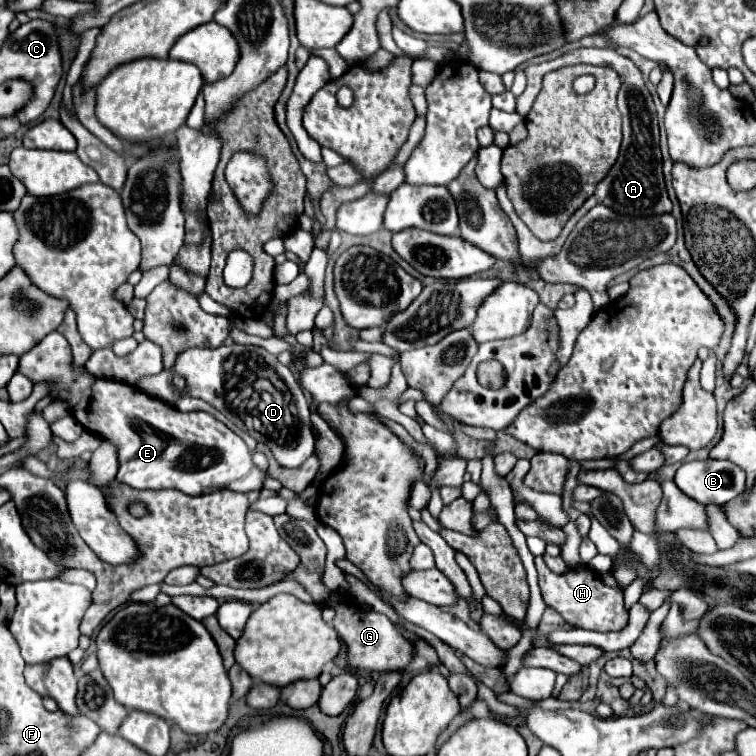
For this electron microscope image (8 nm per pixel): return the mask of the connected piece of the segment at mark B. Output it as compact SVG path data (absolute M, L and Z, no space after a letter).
M727 460L685 462L675 472L681 492L701 504L725 504L745 488L745 472Z

